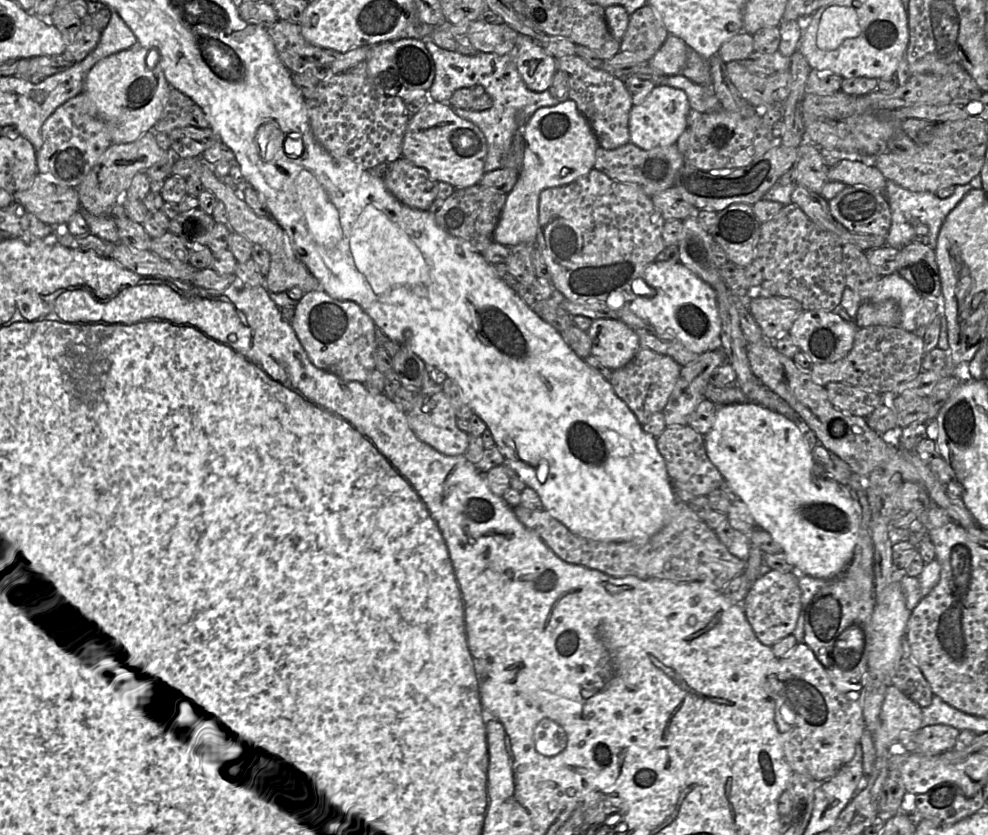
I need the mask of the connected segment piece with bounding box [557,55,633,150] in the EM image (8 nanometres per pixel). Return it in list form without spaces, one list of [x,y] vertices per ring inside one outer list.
[[[577,55],[557,59],[557,69],[567,77],[569,99],[576,103],[579,112],[588,121],[599,147],[612,150],[629,143],[629,116],[633,104],[624,80],[601,68],[591,67]]]

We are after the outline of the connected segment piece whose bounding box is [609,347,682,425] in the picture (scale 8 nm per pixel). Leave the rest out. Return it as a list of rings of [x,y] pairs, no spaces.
[[[640,347],[635,357],[626,366],[612,372],[609,382],[615,394],[626,404],[637,421],[644,425],[654,413],[663,411],[681,368],[673,358]]]

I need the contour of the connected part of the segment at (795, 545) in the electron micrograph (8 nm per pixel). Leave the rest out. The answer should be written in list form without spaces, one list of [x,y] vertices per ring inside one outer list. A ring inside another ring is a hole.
[[[751,401],[739,404],[717,405],[713,425],[709,432],[704,435],[704,443],[708,458],[719,470],[724,480],[727,481],[730,488],[738,496],[738,499],[747,505],[754,518],[755,526],[763,528],[771,535],[773,540],[781,547],[781,551],[786,555],[788,561],[793,564],[794,571],[825,580],[831,580],[845,572],[854,556],[854,549],[859,536],[861,507],[859,502],[850,495],[846,485],[822,478],[821,474],[824,473],[824,468],[818,466],[812,458],[811,449],[803,438],[801,421],[799,423],[793,422],[784,415]]]

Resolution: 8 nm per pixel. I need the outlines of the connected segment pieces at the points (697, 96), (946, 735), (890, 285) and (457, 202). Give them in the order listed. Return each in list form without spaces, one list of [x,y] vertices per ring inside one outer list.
[[[682,74],[663,78],[661,85],[683,90],[688,97],[691,109],[700,113],[714,111],[715,107],[720,107],[711,87],[692,82]]]
[[[937,724],[922,727],[918,732],[919,746],[916,752],[932,756],[952,749],[960,731],[951,726]]]
[[[897,273],[880,278],[871,303],[881,303],[888,299],[895,300],[900,306],[899,327],[908,332],[921,333],[916,324],[916,315],[923,299],[912,285]]]
[[[476,184],[464,189],[455,189],[446,199],[436,198],[428,211],[441,229],[468,243],[481,254],[494,242],[494,230],[506,203],[506,198],[505,193]]]

